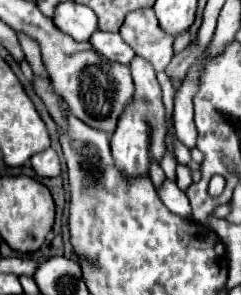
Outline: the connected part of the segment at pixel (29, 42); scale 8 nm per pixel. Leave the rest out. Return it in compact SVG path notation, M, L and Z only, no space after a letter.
M18 32L18 40L20 40L20 46L22 46L22 50L24 50L24 54L26 54L26 58L28 58L32 70L34 70L36 74L44 74L44 64L42 64L42 56L40 56L40 46L36 44L36 40L24 36L22 32Z

